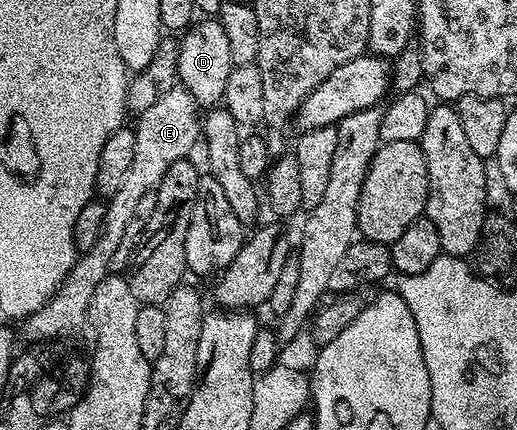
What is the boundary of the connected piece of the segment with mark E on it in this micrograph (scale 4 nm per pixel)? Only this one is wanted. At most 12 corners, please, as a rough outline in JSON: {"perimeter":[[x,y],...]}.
{"perimeter":[[180,86],[136,117],[135,158],[103,230],[57,295],[24,321],[33,340],[77,336],[135,215],[203,136]]}

